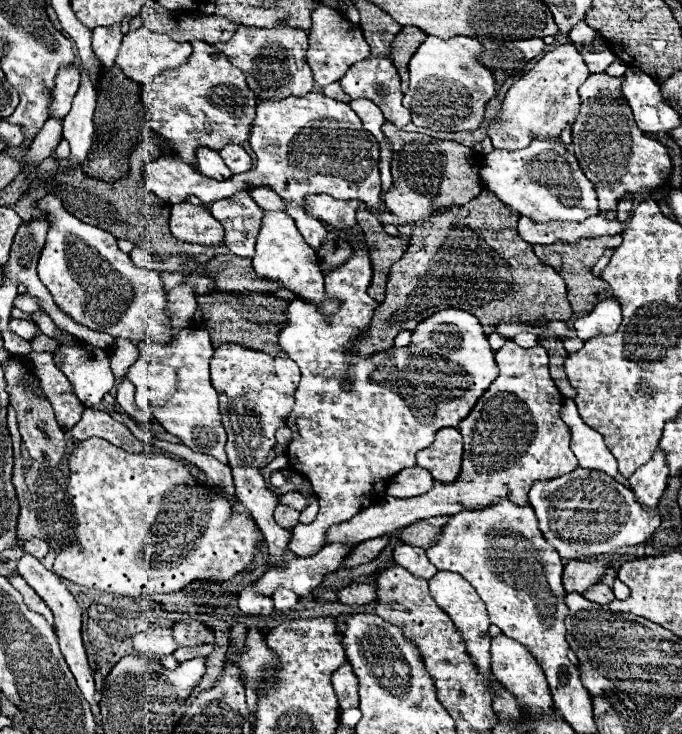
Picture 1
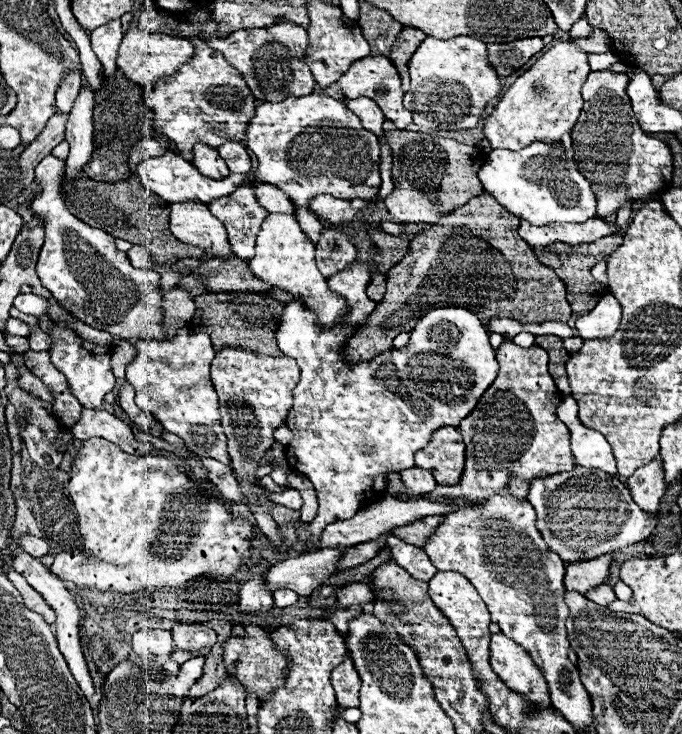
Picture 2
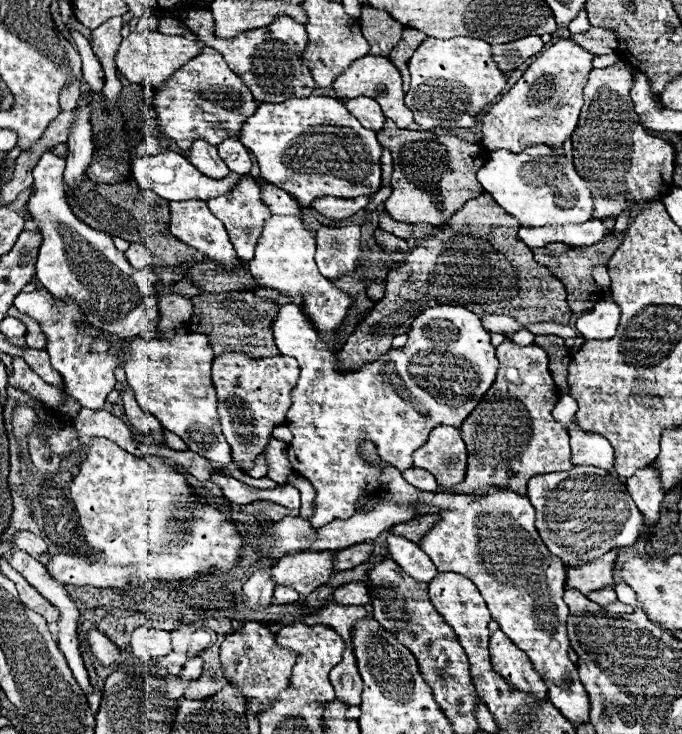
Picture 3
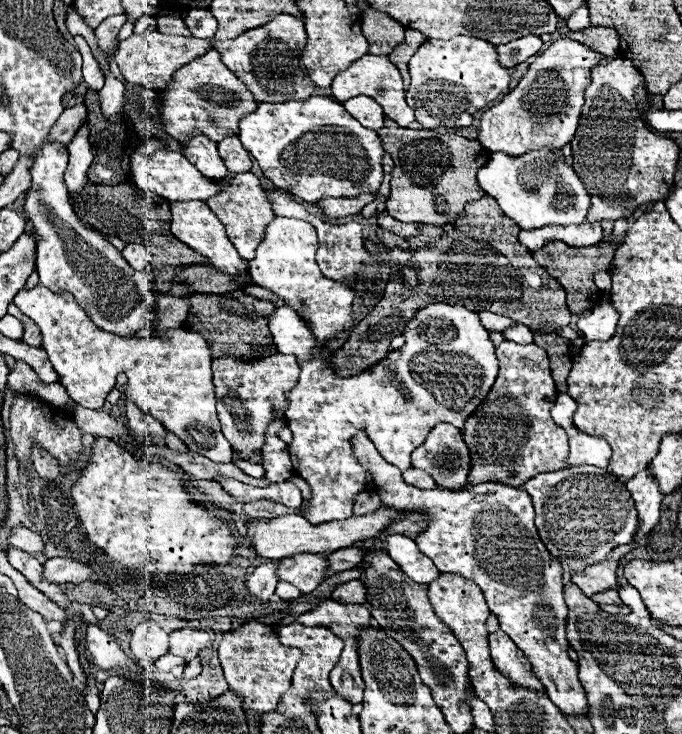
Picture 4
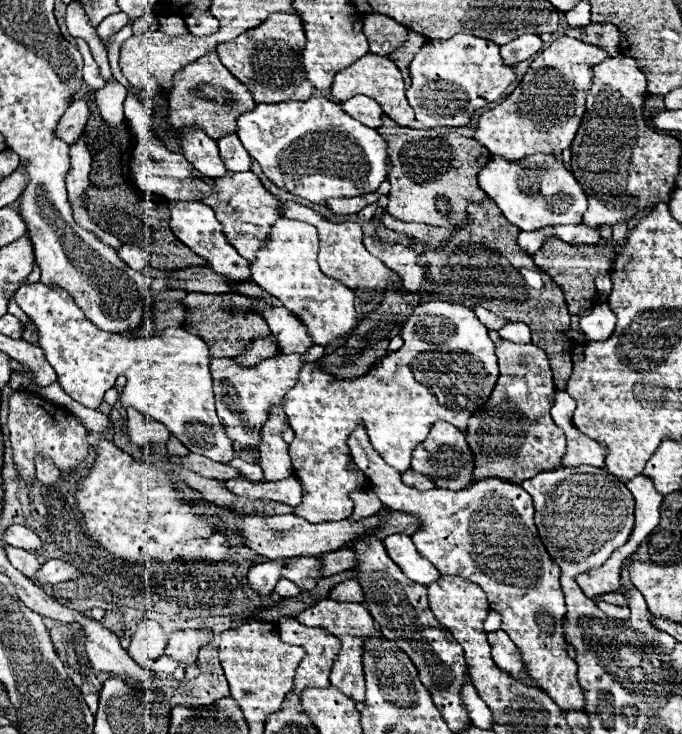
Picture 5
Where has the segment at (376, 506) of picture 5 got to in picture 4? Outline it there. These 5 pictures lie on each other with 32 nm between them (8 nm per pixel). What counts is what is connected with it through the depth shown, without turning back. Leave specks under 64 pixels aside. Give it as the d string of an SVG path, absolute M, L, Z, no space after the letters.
M364 492L358 494L354 503L354 516L360 516L364 512L374 512L376 508L380 508L380 498L374 492Z

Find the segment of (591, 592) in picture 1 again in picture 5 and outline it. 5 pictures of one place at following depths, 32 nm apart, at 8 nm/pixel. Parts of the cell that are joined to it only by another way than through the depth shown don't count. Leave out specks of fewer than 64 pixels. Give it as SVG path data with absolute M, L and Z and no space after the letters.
M606 592L606 594L594 596L592 600L594 600L594 602L610 602L610 604L616 604L616 606L624 606L624 604L626 604L620 592Z

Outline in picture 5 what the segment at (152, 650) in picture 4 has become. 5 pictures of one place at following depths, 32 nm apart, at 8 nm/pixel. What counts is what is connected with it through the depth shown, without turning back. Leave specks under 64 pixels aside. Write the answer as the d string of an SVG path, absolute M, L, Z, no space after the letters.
M144 620L138 626L138 630L128 646L128 654L140 666L148 668L152 662L156 662L156 658L164 656L166 646L168 646L168 638L162 632L162 628L158 628L156 622L152 622L152 620Z

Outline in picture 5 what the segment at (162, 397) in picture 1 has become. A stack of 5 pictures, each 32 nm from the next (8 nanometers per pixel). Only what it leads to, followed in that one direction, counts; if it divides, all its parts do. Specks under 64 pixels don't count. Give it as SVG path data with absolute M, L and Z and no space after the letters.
M26 282L20 284L20 288L14 294L14 300L38 326L40 348L44 350L48 362L56 370L58 384L72 400L80 402L86 408L98 408L104 402L104 394L110 388L114 388L118 374L124 374L128 378L124 392L120 394L120 402L124 408L134 406L142 414L162 422L170 430L170 434L174 434L190 452L202 454L214 462L230 462L234 458L232 442L226 438L224 428L216 416L210 376L210 350L200 336L190 334L184 328L166 328L162 336L154 338L121 337L118 334L104 332L84 316L84 312L76 306L68 292L48 288L42 282L36 282L32 286L28 286Z

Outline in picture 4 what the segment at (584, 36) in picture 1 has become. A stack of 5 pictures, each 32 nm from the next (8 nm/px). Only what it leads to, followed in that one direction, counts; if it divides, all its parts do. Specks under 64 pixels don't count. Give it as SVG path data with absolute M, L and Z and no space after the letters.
M582 4L580 10L576 10L576 12L570 16L570 20L568 20L568 28L570 28L572 32L580 32L580 30L590 28L590 20L588 20L588 8L586 8L586 4Z

